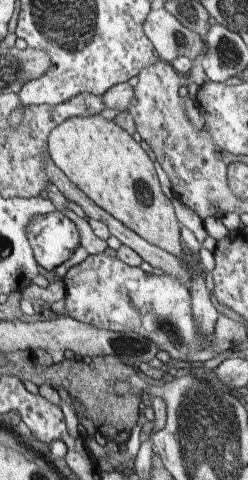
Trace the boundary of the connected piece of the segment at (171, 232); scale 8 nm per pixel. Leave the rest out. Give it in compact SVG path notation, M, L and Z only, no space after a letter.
M102 115L70 117L53 130L49 152L54 164L94 204L150 244L163 248L182 261L180 226L174 216L174 206L160 190L154 162L129 132Z

